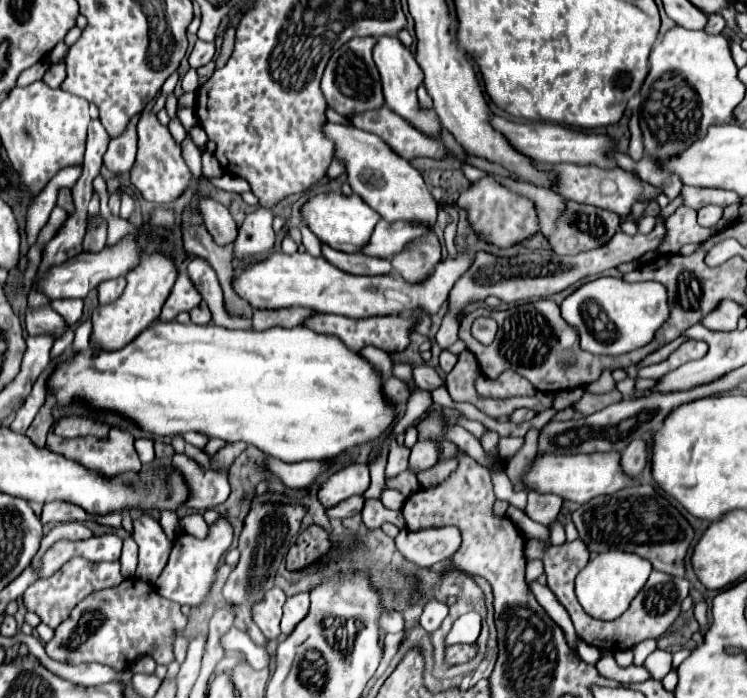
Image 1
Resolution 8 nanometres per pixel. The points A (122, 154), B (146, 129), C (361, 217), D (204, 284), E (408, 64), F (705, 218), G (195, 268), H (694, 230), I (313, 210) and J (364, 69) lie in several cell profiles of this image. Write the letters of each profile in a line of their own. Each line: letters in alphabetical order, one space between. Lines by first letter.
A
B
C I
D G
E
F
H
J

